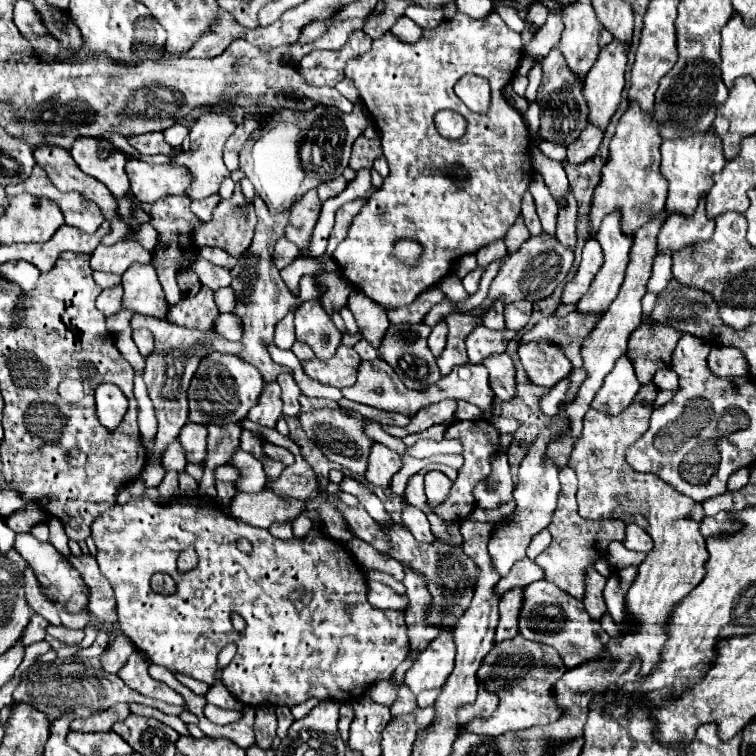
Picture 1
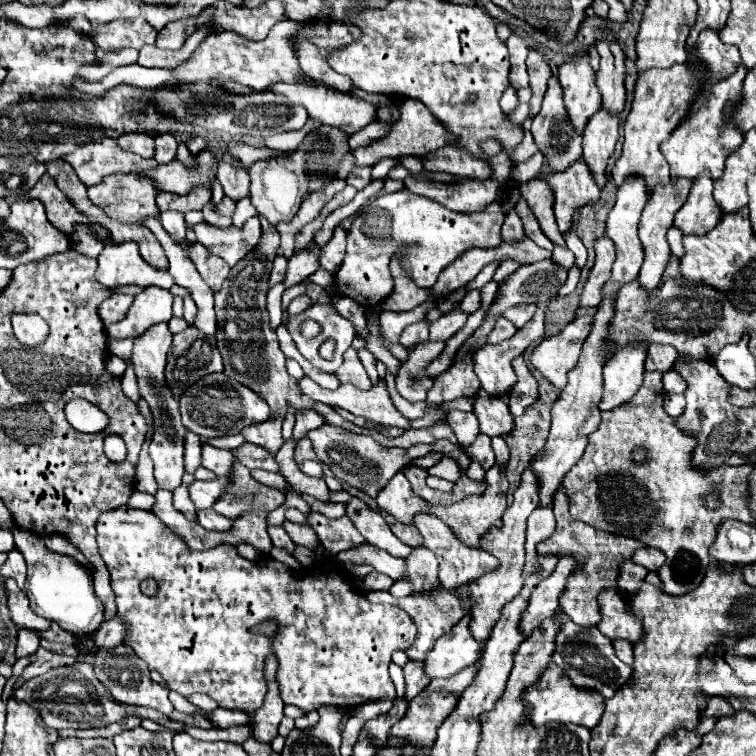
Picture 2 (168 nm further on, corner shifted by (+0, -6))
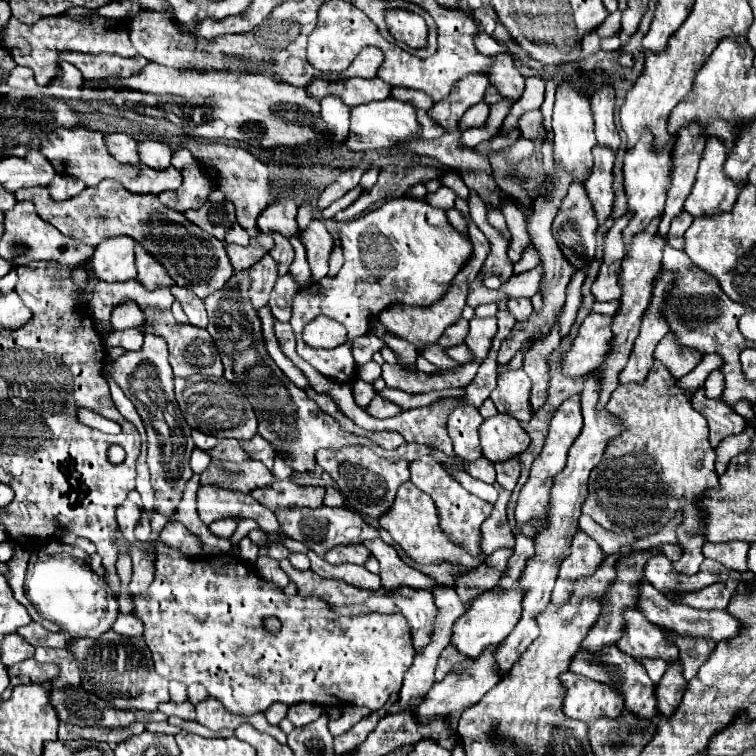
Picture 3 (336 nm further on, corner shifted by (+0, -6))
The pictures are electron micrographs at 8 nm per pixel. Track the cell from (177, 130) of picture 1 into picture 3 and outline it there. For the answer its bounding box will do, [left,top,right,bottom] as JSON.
[140,140,172,170]

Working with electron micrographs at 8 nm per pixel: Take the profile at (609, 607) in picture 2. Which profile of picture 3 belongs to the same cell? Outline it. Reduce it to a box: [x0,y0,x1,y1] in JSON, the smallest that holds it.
[616,610,678,662]

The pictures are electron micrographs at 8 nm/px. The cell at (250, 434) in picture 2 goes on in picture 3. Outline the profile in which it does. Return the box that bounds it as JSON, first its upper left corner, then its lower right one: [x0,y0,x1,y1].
[242,434,276,468]

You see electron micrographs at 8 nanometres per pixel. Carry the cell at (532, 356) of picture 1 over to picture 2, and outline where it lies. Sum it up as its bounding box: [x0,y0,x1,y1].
[530,316,592,386]

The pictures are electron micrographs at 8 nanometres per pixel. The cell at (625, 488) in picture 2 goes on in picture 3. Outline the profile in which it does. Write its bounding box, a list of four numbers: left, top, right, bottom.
[582,362,718,576]

